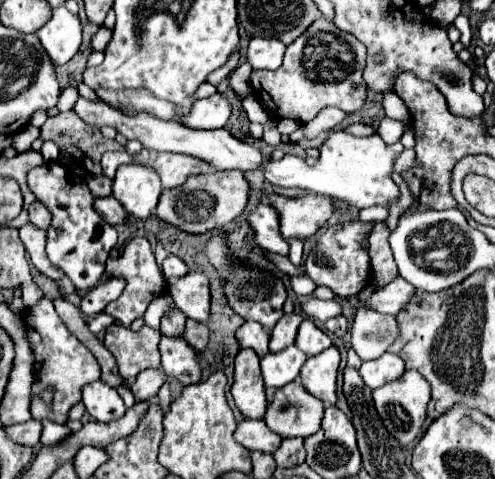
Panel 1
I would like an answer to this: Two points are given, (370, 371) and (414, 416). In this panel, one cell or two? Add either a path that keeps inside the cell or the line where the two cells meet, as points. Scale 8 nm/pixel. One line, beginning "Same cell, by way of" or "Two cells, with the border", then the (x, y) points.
Two cells, with the border (373, 391), (376, 388), (379, 388), (380, 386), (385, 386), (386, 384), (389, 384), (390, 382), (397, 380), (405, 372), (405, 369)

